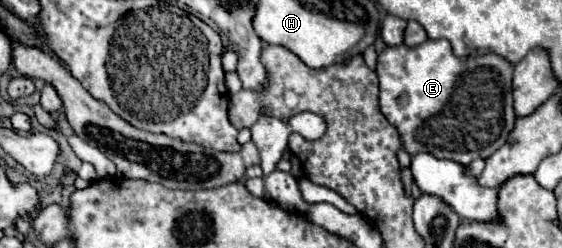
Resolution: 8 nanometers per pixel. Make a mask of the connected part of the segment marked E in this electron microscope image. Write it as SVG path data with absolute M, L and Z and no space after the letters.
M446 39L426 41L422 47L386 47L378 55L378 81L380 81L380 107L390 125L400 133L402 145L410 155L430 153L438 159L448 159L468 165L474 159L488 159L502 143L506 143L514 127L514 109L510 95L512 63L490 53L484 57L456 57Z

